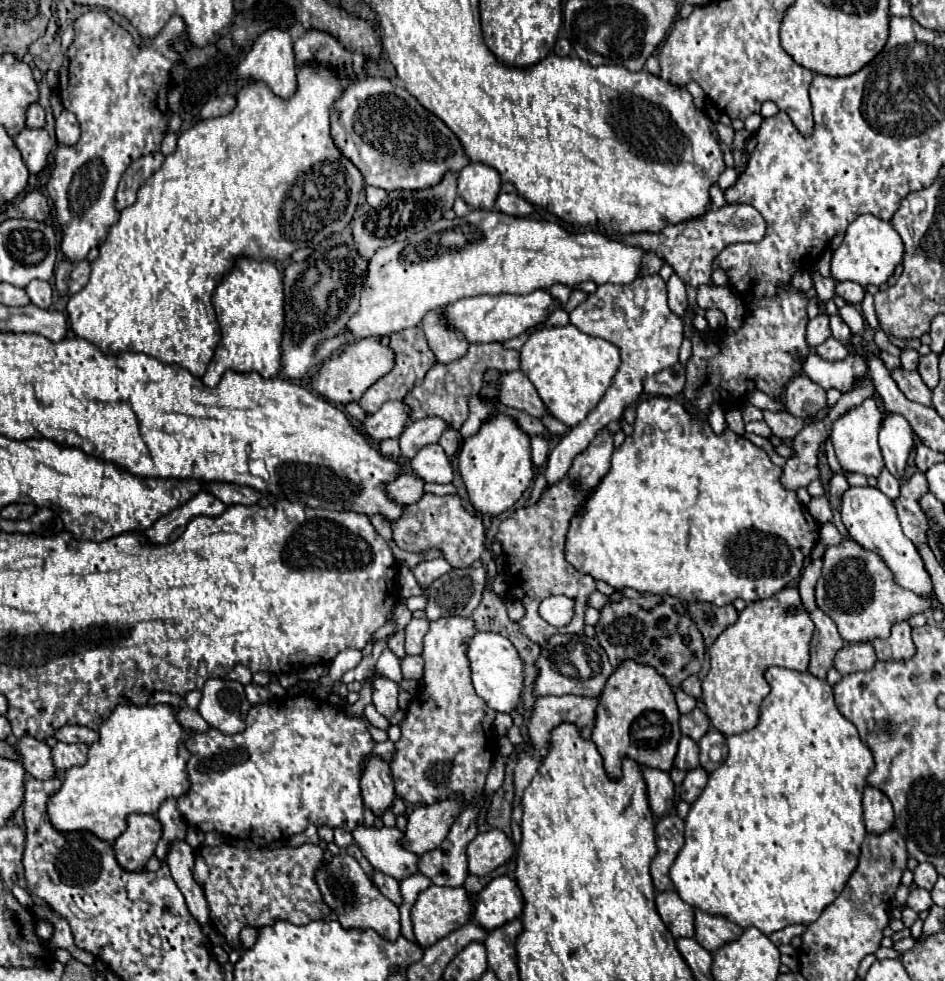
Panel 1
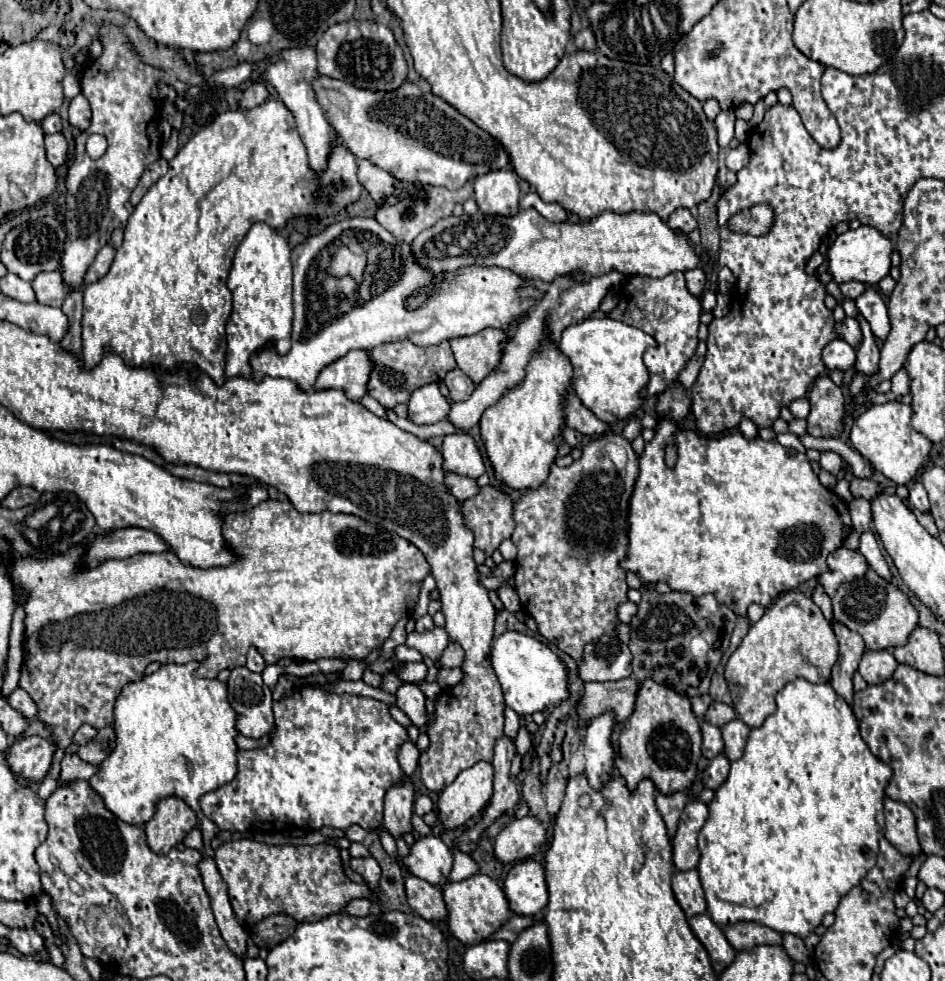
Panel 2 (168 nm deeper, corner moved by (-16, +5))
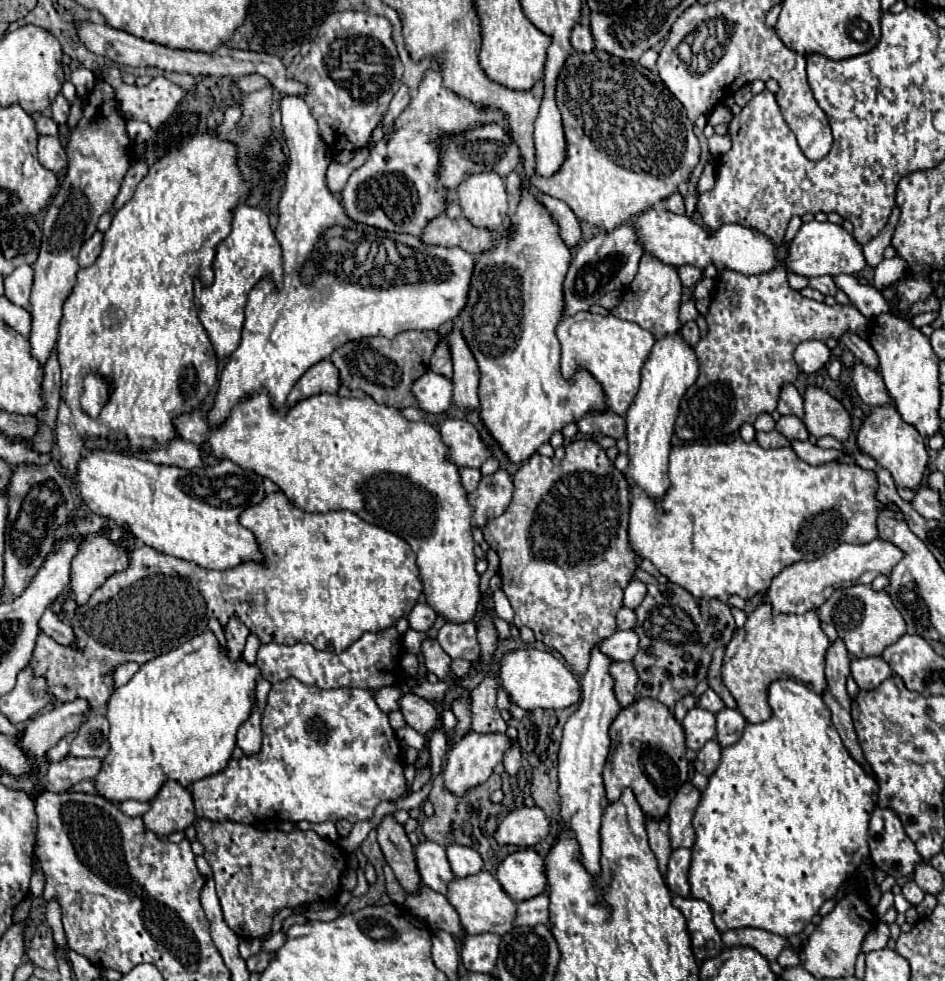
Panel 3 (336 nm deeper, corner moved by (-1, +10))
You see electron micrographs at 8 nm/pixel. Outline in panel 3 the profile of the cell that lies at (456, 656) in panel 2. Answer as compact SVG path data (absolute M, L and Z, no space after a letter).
M447 622L437 636L437 642L451 658L465 658L471 662L479 660L479 644L477 644L477 624L469 622Z

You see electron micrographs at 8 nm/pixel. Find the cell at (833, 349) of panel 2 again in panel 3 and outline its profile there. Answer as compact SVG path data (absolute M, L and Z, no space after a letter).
M807 340L807 342L801 342L795 352L793 352L793 358L799 366L801 372L805 374L813 374L817 370L821 370L829 358L831 358L831 352L827 348L825 342L819 342L819 340Z

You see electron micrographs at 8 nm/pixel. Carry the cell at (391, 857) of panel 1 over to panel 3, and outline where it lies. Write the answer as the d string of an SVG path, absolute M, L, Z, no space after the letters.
M423 840L415 846L415 856L421 882L435 892L447 894L447 886L455 880L455 874L449 866L445 848L441 848L439 844L429 844L429 840Z

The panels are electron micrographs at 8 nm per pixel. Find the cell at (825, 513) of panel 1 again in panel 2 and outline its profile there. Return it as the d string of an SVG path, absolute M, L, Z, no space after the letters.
M842 463L842 467L844 467L844 471L846 471L846 479L850 481L850 493L852 493L854 497L864 497L864 499L870 501L872 497L876 497L876 493L882 491L882 487L880 487L878 483L874 483L874 481L870 481L870 479L858 479L846 463Z

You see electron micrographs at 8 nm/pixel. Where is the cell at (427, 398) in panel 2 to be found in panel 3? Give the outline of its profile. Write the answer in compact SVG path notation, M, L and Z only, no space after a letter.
M425 372L417 384L413 384L413 392L417 396L417 404L425 412L445 412L451 404L451 394L453 394L453 382L437 372Z

